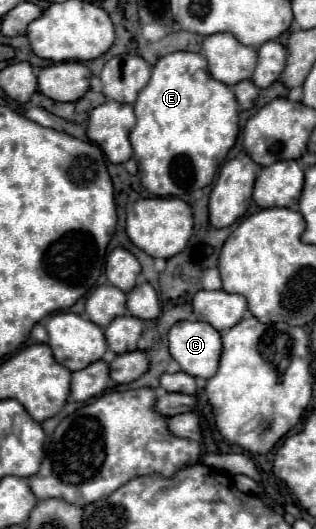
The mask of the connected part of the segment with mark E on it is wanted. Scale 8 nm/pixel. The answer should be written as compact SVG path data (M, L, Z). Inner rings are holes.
M175 51L161 57L153 65L149 85L139 93L133 107L137 115L137 125L129 135L133 145L133 159L139 163L139 177L143 187L159 197L181 197L209 185L239 135L237 99L233 99L233 91L225 83L211 77L207 59L201 53Z

